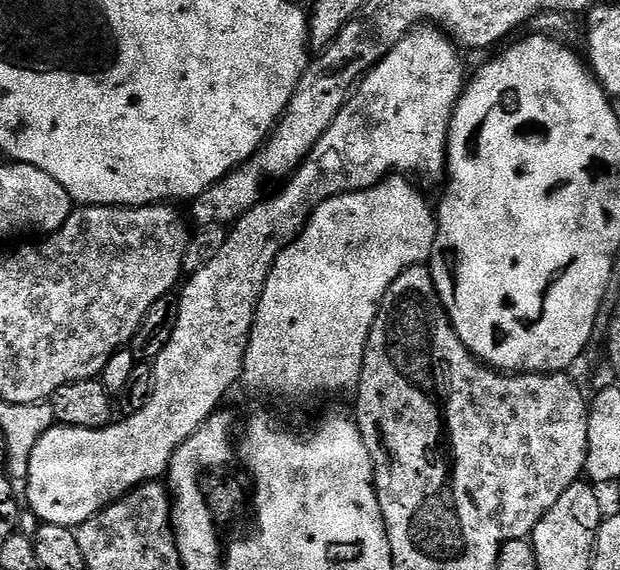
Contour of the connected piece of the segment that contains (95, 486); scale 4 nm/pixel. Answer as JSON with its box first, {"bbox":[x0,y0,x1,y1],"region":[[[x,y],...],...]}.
{"bbox":[23,26,467,530],"region":[[[421,26],[416,30],[408,33],[404,39],[399,41],[392,51],[388,52],[382,60],[372,69],[361,77],[356,85],[355,94],[350,95],[345,101],[345,105],[339,110],[339,114],[331,122],[331,126],[323,135],[320,142],[317,143],[316,151],[318,153],[325,152],[322,156],[314,155],[312,158],[306,159],[305,163],[288,177],[286,186],[282,192],[277,192],[273,197],[262,199],[260,204],[255,205],[251,210],[247,210],[247,214],[239,217],[236,224],[228,229],[225,241],[217,248],[217,253],[208,261],[202,263],[201,269],[192,273],[184,281],[183,287],[179,292],[177,301],[177,309],[179,310],[179,318],[175,322],[175,330],[171,334],[171,342],[167,342],[167,346],[163,346],[163,354],[159,354],[156,360],[152,361],[153,369],[153,393],[147,402],[147,406],[143,410],[139,410],[139,414],[124,417],[120,422],[110,423],[108,428],[67,428],[64,426],[54,426],[49,428],[43,434],[43,438],[35,446],[33,457],[29,463],[29,476],[23,481],[25,488],[25,496],[29,499],[27,508],[34,512],[41,524],[54,524],[55,526],[63,526],[64,528],[72,528],[74,530],[80,528],[83,522],[87,522],[95,514],[102,512],[108,504],[113,504],[121,496],[126,496],[133,488],[137,488],[141,484],[157,482],[162,479],[169,471],[169,463],[175,454],[175,450],[179,450],[179,446],[183,446],[183,442],[187,442],[187,438],[191,438],[205,425],[207,418],[211,413],[218,411],[222,407],[221,399],[232,390],[241,380],[241,371],[243,370],[243,362],[245,361],[245,351],[247,350],[247,342],[251,334],[251,326],[253,319],[257,313],[257,303],[263,294],[263,290],[267,286],[267,278],[271,274],[271,270],[275,266],[275,262],[279,258],[279,254],[284,248],[290,247],[294,242],[293,239],[300,234],[305,228],[305,223],[314,219],[318,208],[328,205],[336,196],[345,196],[348,192],[364,193],[365,189],[373,188],[383,180],[388,180],[394,174],[400,174],[405,178],[417,178],[413,176],[422,176],[425,180],[437,180],[446,175],[447,172],[447,153],[449,151],[449,134],[453,122],[453,112],[457,109],[457,103],[461,99],[461,93],[467,83],[467,72],[465,76],[465,68],[461,65],[462,53],[459,51],[458,45],[444,31],[438,30],[433,26]]]}

